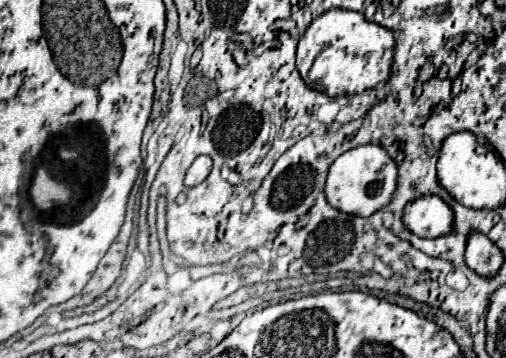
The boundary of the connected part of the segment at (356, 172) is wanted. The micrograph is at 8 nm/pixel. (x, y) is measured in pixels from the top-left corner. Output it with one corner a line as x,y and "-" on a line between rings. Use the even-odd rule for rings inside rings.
364,144
356,146
342,156
338,156
328,170
324,194
332,208
354,214
354,216
372,216
376,210
386,206
392,200
392,194
396,190
396,164
386,154
382,146
376,144
-
376,186
380,186
380,192
376,194

